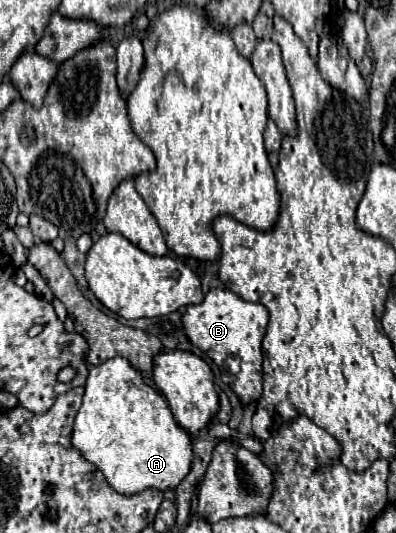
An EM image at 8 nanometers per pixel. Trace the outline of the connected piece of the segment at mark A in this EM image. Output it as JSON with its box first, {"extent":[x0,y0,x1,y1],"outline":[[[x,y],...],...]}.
{"extent":[72,357,192,495],"outline":[[[124,357],[108,359],[106,363],[90,369],[84,401],[74,421],[72,445],[88,463],[96,465],[102,471],[106,483],[122,495],[134,495],[150,487],[160,491],[174,489],[188,475],[188,469],[192,465],[192,447],[188,433],[174,421],[166,399],[154,387],[146,385],[142,373],[134,369]]]}

